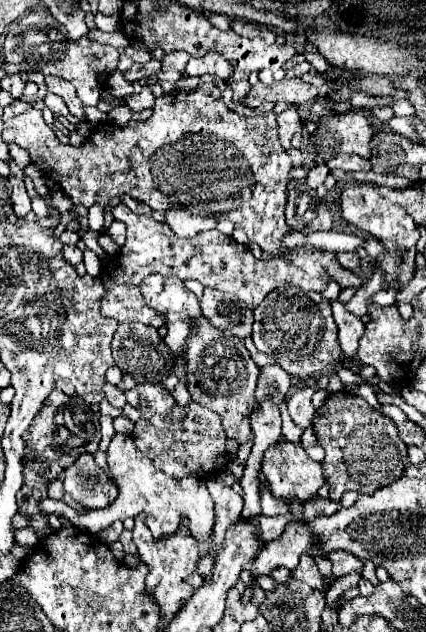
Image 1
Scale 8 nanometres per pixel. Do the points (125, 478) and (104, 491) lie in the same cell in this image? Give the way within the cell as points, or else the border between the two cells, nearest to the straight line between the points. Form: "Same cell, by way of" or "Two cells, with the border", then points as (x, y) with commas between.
Two cells, with the border (88, 510), (101, 510), (110, 507), (110, 504), (113, 504), (117, 500), (117, 497), (119, 496), (119, 490), (117, 485), (115, 485), (113, 479)

